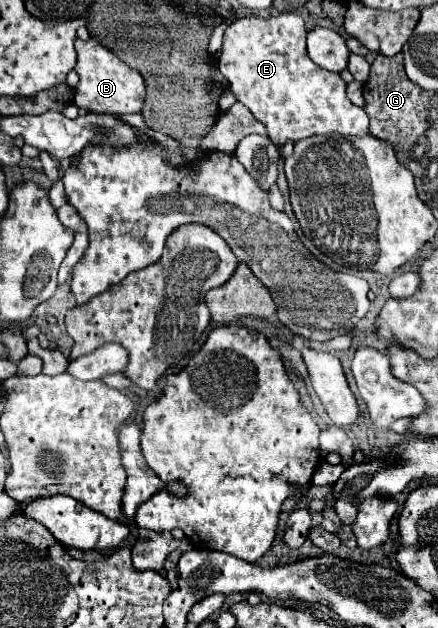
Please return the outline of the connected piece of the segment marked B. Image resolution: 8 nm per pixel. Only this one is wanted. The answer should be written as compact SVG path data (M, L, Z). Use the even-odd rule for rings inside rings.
M76 39L74 47L78 53L76 73L80 75L74 103L78 107L88 107L92 113L110 113L110 115L140 113L144 95L146 95L146 85L142 75L136 69L126 67L126 63L122 63L110 49L102 47L94 39L88 39L88 41Z

